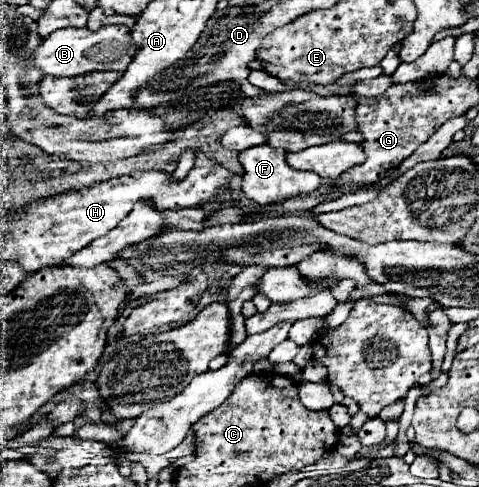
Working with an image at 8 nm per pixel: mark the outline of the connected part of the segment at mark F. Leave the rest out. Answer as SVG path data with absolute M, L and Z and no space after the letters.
M256 145L256 147L250 147L240 153L240 163L244 167L242 191L248 199L252 199L260 205L282 205L288 199L312 195L312 191L316 191L320 187L322 179L318 175L288 167L284 155L286 155L284 149L272 149L270 145Z

